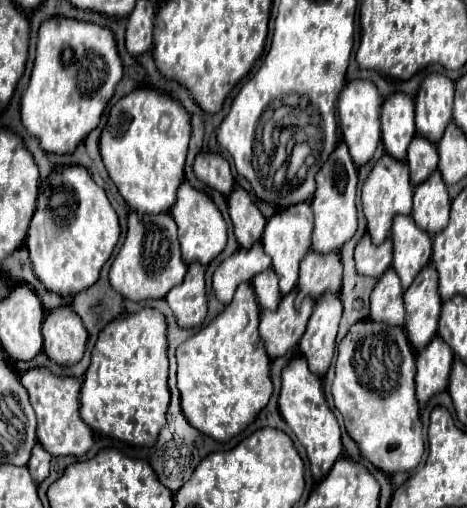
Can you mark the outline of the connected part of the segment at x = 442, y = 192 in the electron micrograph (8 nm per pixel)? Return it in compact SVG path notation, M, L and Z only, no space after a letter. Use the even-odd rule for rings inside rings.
M434 171L424 183L414 189L414 223L428 235L436 235L448 225L450 215L450 197L442 181L440 171Z

